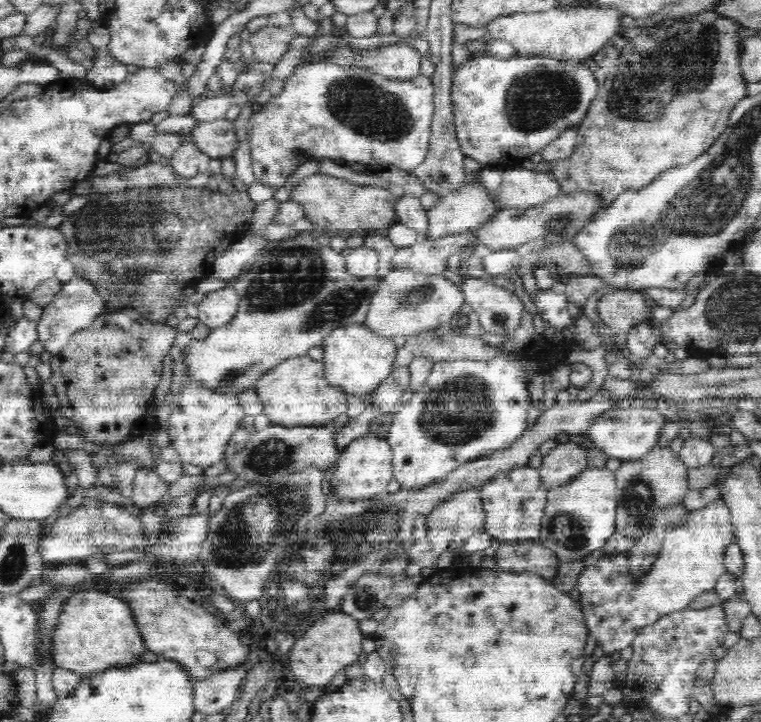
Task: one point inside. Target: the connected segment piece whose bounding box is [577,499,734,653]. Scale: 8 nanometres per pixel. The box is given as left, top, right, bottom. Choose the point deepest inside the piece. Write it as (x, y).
(615, 607)

